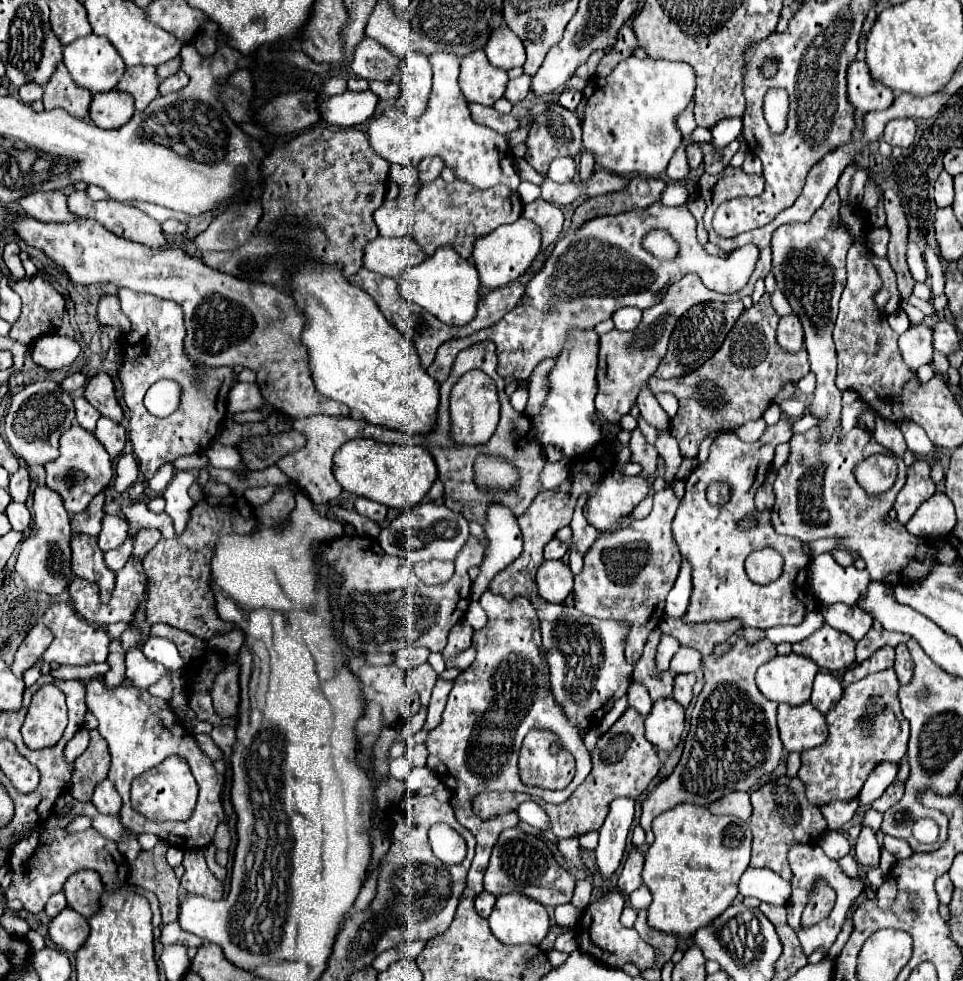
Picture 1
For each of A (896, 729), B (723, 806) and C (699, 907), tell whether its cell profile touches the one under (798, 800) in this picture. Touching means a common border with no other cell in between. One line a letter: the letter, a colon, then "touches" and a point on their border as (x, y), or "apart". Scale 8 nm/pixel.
A: touches (805, 793)
B: touches (751, 808)
C: touches (751, 842)

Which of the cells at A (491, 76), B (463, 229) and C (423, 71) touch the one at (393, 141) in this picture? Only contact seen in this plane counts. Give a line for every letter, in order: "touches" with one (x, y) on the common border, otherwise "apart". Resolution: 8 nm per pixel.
A: touches (458, 83)
B: touches (474, 186)
C: touches (428, 96)

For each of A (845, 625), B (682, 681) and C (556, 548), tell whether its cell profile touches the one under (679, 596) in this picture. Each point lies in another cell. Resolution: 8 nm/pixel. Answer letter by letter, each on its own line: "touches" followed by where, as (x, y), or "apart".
A: apart
B: apart
C: apart

